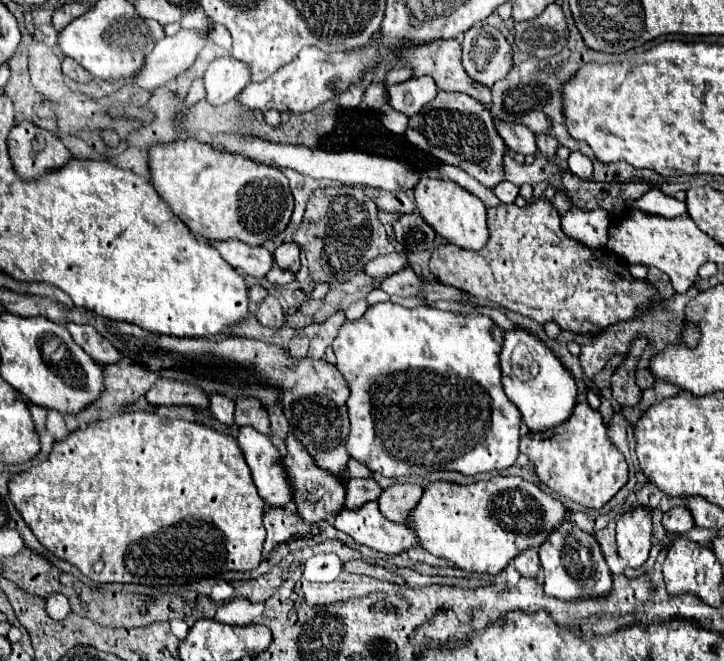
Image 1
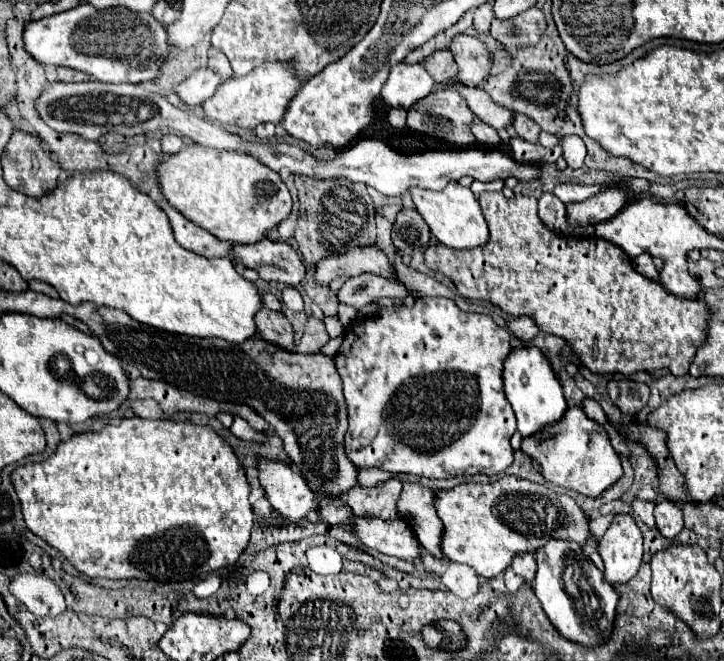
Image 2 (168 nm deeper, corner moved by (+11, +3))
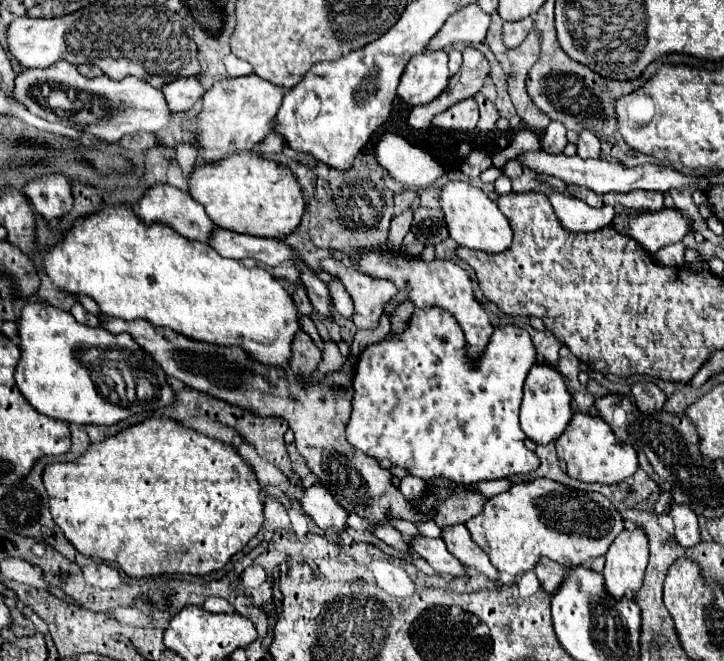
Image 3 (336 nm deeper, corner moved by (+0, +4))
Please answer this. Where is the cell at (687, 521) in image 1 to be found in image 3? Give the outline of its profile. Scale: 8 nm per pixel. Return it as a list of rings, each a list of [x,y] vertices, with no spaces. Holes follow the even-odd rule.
[[[672,504],[672,518],[676,526],[676,540],[682,548],[692,548],[700,544],[700,528],[698,518],[690,508],[684,508],[680,504]]]

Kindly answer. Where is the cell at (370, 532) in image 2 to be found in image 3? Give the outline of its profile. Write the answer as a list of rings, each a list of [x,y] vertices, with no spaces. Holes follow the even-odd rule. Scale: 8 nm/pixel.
[[[420,536],[420,538],[410,540],[410,548],[416,554],[420,554],[438,574],[448,574],[448,576],[456,576],[456,578],[468,574],[466,566],[448,552],[444,540],[440,540],[440,538],[434,540],[434,538]]]

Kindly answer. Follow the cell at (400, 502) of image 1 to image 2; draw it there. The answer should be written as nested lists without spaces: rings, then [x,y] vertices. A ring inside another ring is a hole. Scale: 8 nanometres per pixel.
[[[403,481],[403,491],[397,499],[399,517],[405,519],[419,543],[435,557],[443,557],[439,549],[441,541],[441,521],[437,521],[437,511],[433,509],[433,491],[421,483]]]

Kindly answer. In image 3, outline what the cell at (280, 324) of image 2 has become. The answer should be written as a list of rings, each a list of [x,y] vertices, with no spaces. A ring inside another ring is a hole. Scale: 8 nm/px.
[[[304,330],[296,334],[292,348],[294,348],[294,356],[290,362],[292,372],[296,376],[310,376],[322,362],[322,352],[316,348],[316,344],[310,340],[310,336]]]

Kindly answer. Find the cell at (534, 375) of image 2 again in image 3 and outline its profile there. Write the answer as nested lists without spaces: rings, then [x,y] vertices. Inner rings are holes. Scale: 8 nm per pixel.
[[[536,364],[524,384],[524,398],[520,406],[520,428],[522,432],[534,440],[536,444],[548,444],[554,442],[560,432],[566,430],[566,426],[572,420],[572,398],[568,394],[568,388],[562,380],[562,376],[550,368],[548,364]]]

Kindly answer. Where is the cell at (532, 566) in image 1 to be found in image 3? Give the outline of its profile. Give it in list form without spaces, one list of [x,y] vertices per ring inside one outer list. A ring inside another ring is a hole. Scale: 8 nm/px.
[[[540,560],[540,564],[536,564],[534,572],[536,572],[538,580],[542,582],[542,588],[548,594],[554,594],[560,588],[560,584],[564,582],[564,578],[566,578],[564,568],[560,568],[560,564],[556,564],[552,560]]]

